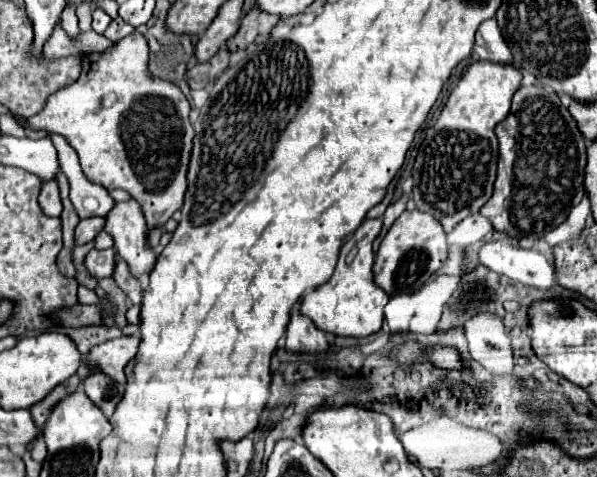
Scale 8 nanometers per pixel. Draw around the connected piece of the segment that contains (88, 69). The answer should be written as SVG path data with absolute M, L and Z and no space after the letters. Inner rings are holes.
M134 32L112 44L104 52L92 52L90 60L82 60L80 78L64 88L58 88L46 98L42 112L28 120L30 130L50 130L62 134L76 150L86 178L108 190L122 188L142 204L148 230L160 228L170 216L180 210L186 192L186 168L194 128L188 120L190 104L176 84L158 80L148 74L148 44L140 32Z

